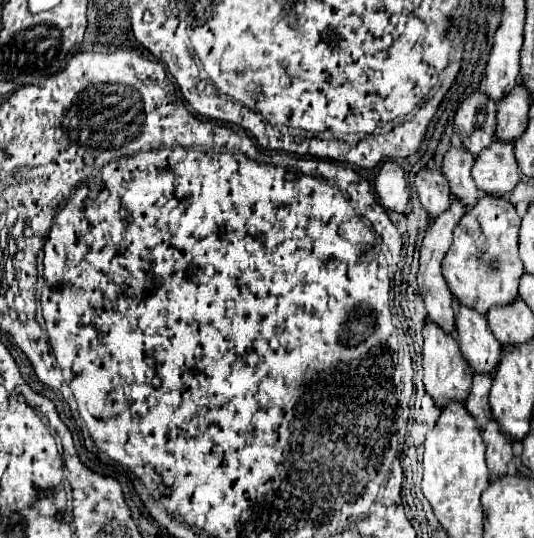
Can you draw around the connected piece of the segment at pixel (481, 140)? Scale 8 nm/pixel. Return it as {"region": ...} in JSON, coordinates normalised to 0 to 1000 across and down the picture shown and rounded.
{"region":[[[897,165],[856,203],[852,247],[860,251],[863,273],[886,292],[897,292],[897,284],[923,266],[927,210],[931,195],[916,188],[916,180],[901,177]]]}

